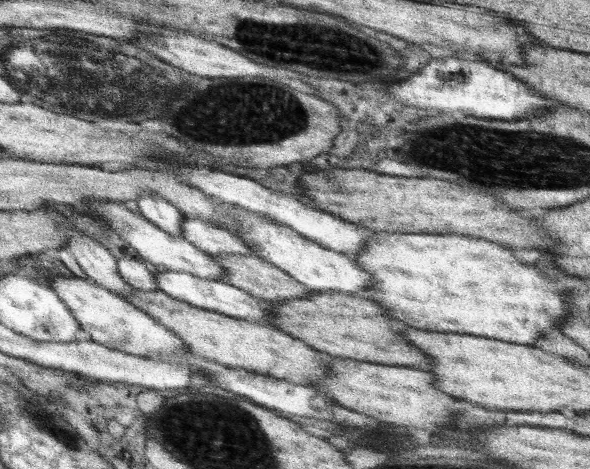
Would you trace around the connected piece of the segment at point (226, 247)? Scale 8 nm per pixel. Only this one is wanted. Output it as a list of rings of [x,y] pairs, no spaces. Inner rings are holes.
[[[184,217],[180,237],[214,256],[218,253],[253,255],[252,248],[240,236],[222,226],[198,218]]]

